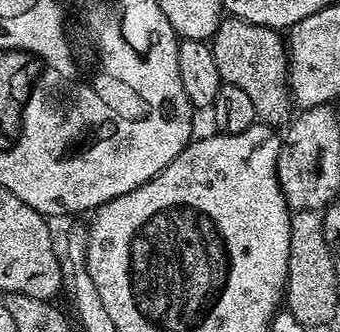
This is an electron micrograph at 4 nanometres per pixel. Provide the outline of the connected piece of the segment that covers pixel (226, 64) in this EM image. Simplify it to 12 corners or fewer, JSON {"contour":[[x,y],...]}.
{"contour":[[227,17],[209,42],[224,83],[279,125],[293,100],[276,28]]}

